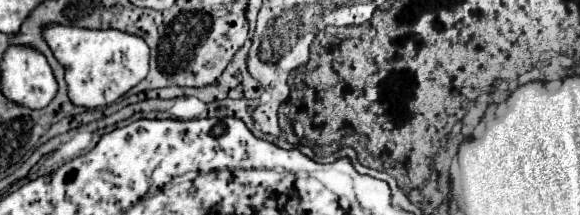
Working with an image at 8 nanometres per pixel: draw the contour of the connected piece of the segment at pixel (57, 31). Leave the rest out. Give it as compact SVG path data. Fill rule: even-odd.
M50 22L42 30L52 54L58 62L68 68L68 98L76 106L102 108L116 102L132 86L142 82L148 74L150 48L148 44L132 34L120 30L88 30L76 26L58 26Z

